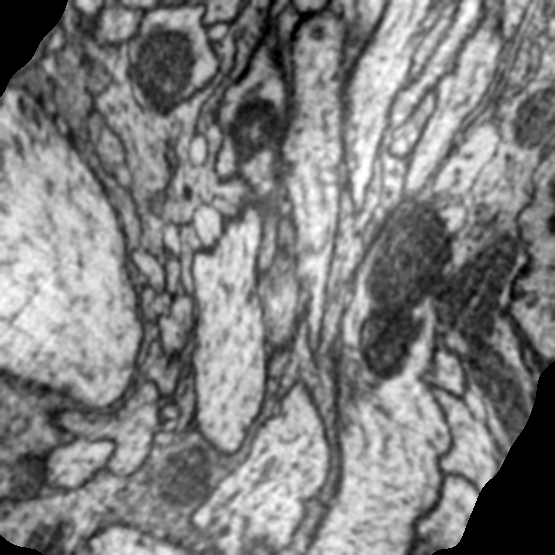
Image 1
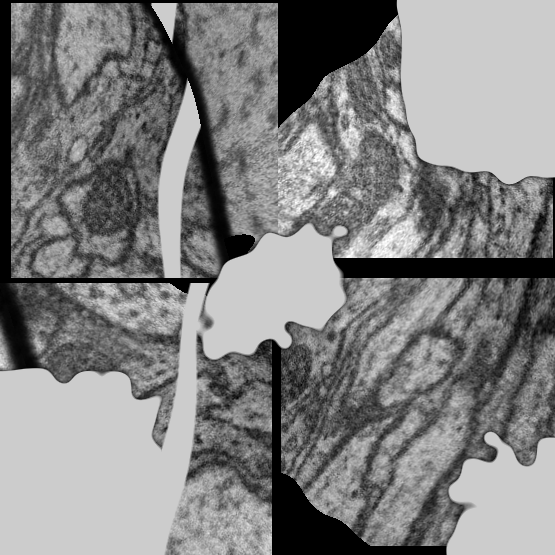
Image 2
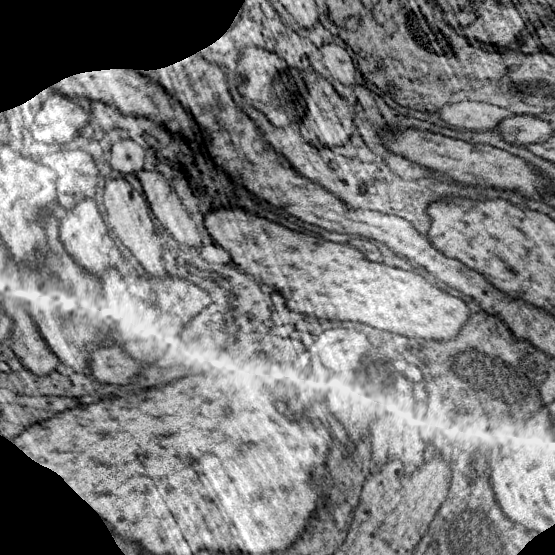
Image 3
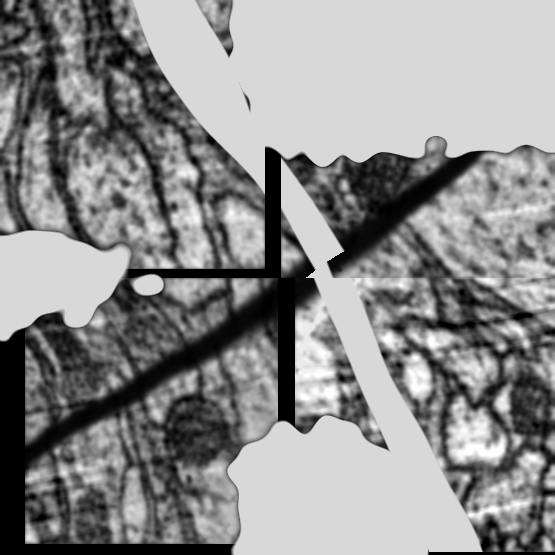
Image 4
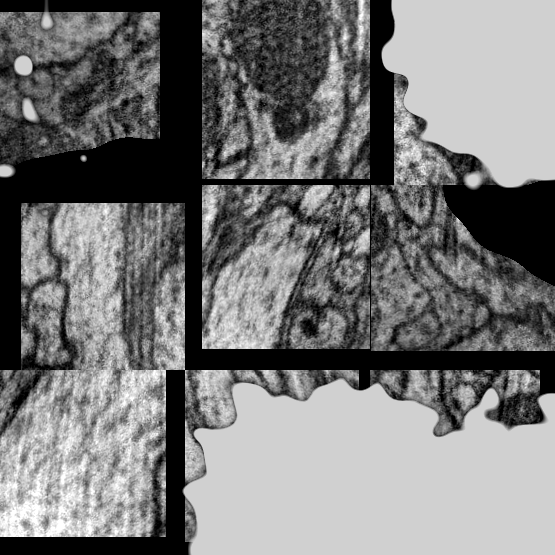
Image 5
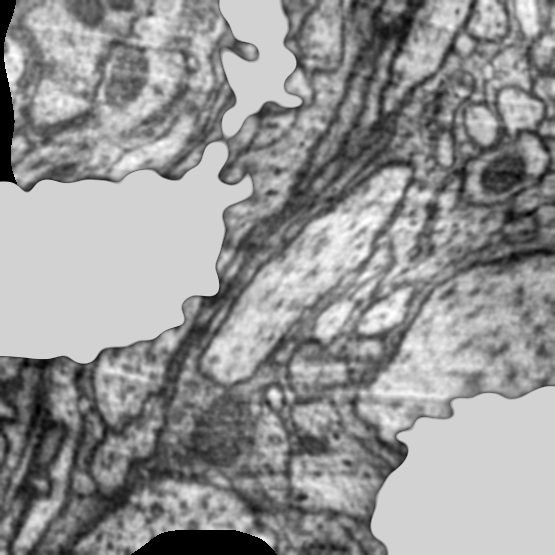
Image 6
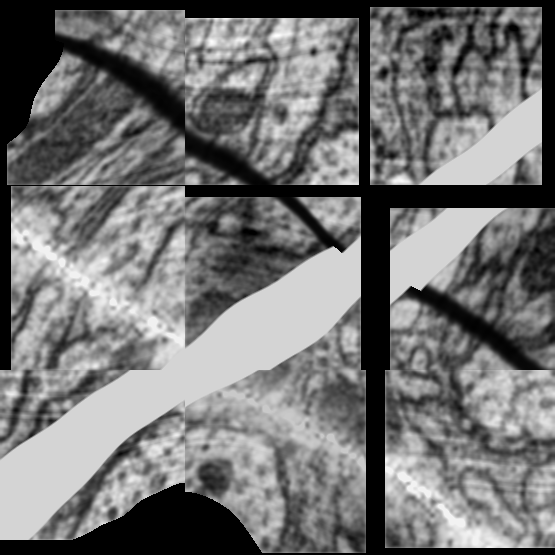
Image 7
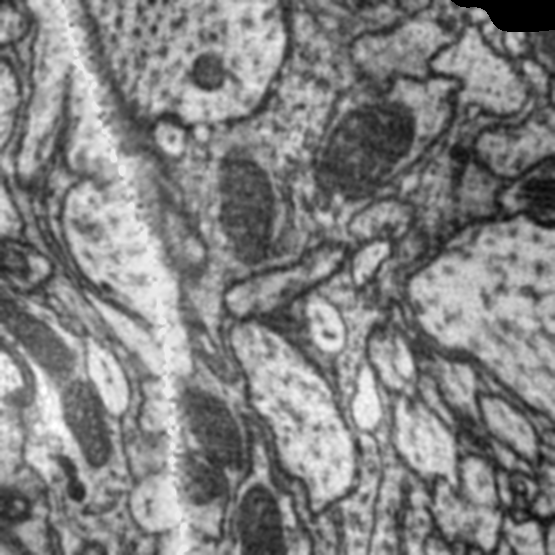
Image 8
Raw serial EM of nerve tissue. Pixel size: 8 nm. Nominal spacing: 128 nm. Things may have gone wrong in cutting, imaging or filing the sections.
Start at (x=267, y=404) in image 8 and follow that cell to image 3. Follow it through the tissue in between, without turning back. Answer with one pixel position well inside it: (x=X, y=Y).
(x=332, y=279)

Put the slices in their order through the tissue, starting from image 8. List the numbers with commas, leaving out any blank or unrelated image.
8, 7, 4, 3, 6, 2, 1, 5

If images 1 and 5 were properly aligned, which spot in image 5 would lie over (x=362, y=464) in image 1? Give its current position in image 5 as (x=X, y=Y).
(x=112, y=291)

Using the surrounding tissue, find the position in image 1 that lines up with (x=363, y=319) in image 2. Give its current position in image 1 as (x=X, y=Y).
(x=460, y=183)

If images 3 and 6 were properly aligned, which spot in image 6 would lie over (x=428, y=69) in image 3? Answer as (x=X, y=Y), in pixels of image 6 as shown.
(x=140, y=108)

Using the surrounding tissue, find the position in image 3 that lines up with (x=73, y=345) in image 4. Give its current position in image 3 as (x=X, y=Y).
(x=471, y=75)

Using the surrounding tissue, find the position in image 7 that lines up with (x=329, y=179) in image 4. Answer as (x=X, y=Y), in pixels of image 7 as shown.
(x=298, y=378)

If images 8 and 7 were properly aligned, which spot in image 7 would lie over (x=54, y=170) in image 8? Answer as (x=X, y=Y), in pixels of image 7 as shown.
(x=64, y=332)

